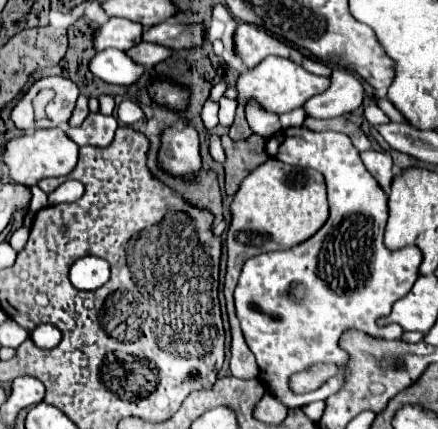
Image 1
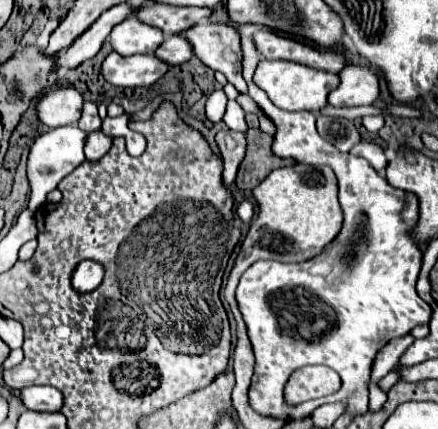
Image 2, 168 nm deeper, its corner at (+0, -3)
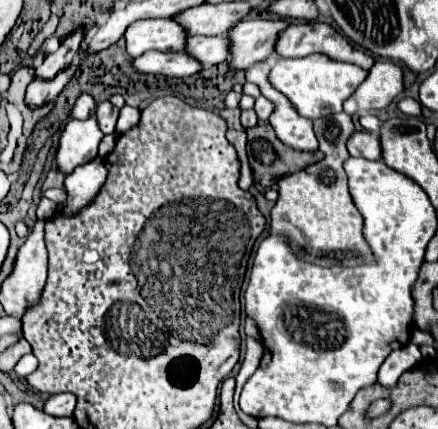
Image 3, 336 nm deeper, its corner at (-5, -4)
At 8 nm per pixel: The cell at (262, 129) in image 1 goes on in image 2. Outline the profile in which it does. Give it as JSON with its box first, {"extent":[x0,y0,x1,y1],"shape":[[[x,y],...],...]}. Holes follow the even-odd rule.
{"extent":[182,22,248,94],"shape":[[[202,22],[194,28],[182,32],[194,46],[194,54],[212,70],[220,70],[230,84],[234,84],[242,94],[248,92],[242,78],[242,48],[240,32],[232,24]]]}

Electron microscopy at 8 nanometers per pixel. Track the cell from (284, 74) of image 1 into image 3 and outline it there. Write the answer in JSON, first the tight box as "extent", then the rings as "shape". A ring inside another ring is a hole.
{"extent":[269,53,367,119],"shape":[[[315,53],[301,59],[279,59],[269,73],[269,83],[291,101],[297,113],[309,119],[319,119],[333,113],[341,113],[343,101],[353,93],[353,89],[363,81],[363,77],[367,77],[365,69],[359,69],[351,63],[339,63]]]}

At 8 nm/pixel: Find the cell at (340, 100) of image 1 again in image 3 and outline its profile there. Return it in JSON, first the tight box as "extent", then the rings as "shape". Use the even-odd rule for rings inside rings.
{"extent":[345,59,403,113],"shape":[[[377,59],[369,69],[365,81],[355,89],[355,93],[345,101],[345,113],[367,113],[385,109],[403,91],[403,71],[399,65]]]}

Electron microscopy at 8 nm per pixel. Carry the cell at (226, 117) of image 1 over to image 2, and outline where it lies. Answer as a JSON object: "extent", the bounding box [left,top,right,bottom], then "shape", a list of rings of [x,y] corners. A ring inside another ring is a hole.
{"extent":[224,100,248,132],"shape":[[[230,100],[228,102],[228,110],[224,114],[224,122],[230,130],[238,130],[238,132],[246,132],[248,126],[246,126],[246,120],[244,120],[246,112],[242,110],[242,106],[236,102],[236,100]]]}

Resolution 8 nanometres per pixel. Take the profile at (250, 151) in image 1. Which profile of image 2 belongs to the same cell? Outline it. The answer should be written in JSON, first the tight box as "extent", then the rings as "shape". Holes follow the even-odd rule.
{"extent":[236,130,292,190],"shape":[[[248,130],[248,150],[246,158],[240,164],[236,186],[242,190],[256,188],[274,168],[290,166],[292,160],[284,160],[272,154],[270,150],[270,134],[264,134],[262,130]]]}

